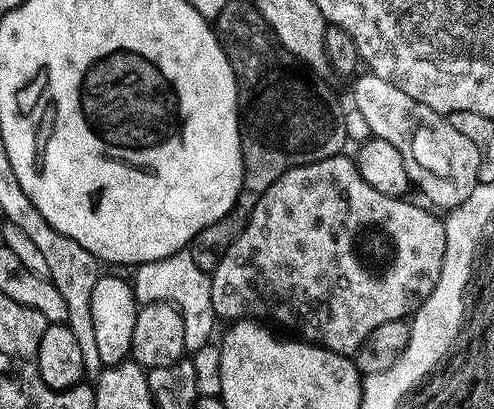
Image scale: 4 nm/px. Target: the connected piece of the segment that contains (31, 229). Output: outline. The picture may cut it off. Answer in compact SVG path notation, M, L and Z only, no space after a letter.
M39 221L36 222L27 223L26 229L30 240L34 240L42 256L46 256L46 264L50 267L48 277L52 279L53 284L62 292L62 297L66 299L67 325L72 327L80 351L82 351L85 375L99 375L102 363L98 356L98 343L94 340L94 320L90 316L90 296L94 296L94 284L102 277L101 263L93 254L86 252L82 244L74 244L74 240L62 236L54 228L45 226Z

